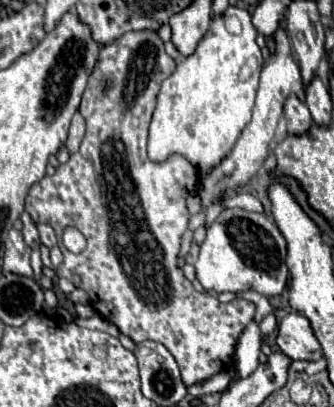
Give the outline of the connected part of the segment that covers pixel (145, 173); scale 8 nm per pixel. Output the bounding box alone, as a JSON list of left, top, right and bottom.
[26,30,256,386]

